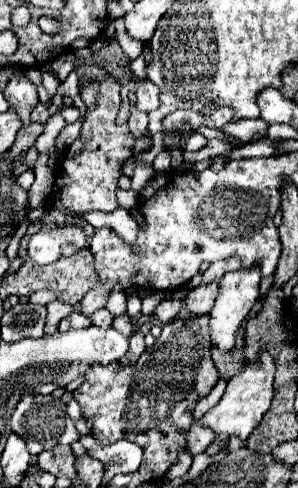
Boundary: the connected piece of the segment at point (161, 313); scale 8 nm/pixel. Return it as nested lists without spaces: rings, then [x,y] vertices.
[[[165,298],[165,300],[159,302],[159,306],[155,310],[155,316],[161,322],[169,322],[169,320],[173,320],[179,314],[181,306],[183,306],[183,300],[179,300],[179,298]]]

